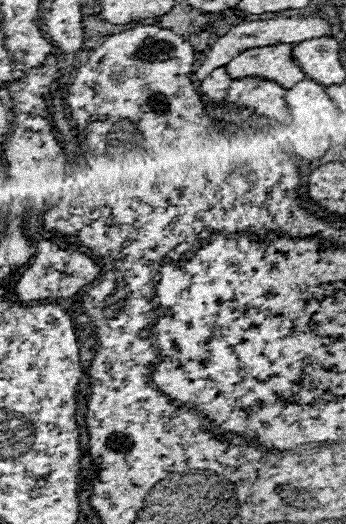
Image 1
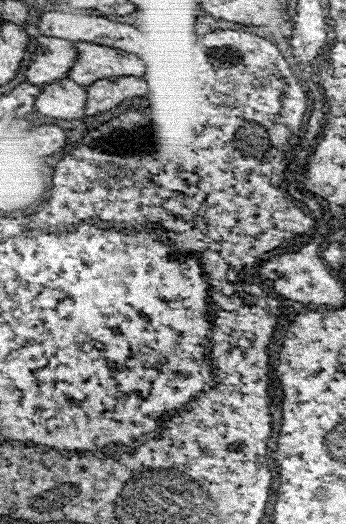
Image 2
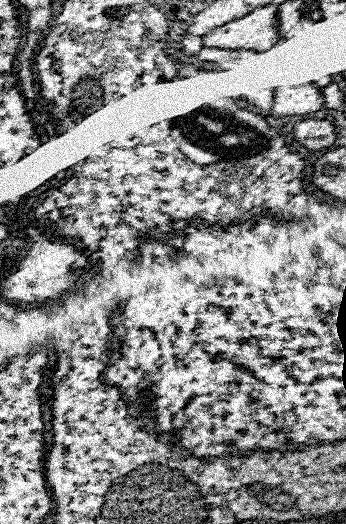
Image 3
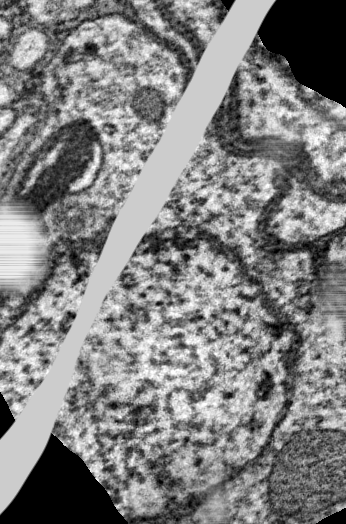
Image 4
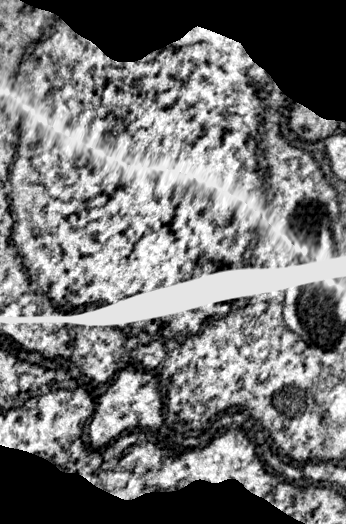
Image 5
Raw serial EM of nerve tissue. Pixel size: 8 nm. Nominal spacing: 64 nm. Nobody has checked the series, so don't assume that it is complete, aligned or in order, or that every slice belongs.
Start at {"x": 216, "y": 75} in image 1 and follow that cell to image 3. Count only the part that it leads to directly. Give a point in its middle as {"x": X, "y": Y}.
{"x": 191, "y": 44}

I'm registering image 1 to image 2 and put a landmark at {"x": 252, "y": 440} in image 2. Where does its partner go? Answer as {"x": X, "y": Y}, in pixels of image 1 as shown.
{"x": 102, "y": 437}

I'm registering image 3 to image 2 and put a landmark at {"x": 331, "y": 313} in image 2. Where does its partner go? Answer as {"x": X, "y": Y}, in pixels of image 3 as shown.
{"x": 16, "y": 309}

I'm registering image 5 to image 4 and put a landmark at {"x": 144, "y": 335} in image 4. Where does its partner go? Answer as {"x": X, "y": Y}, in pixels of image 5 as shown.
{"x": 176, "y": 185}

